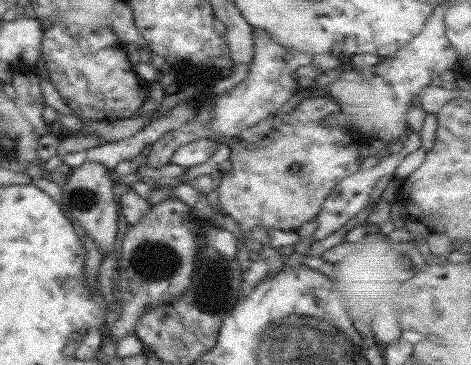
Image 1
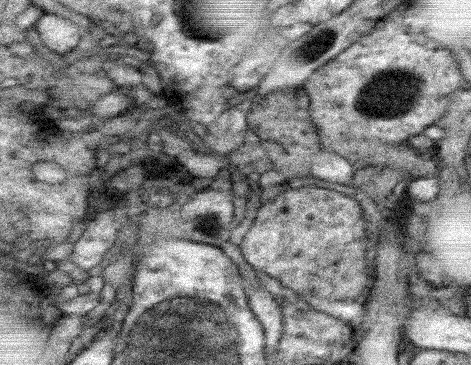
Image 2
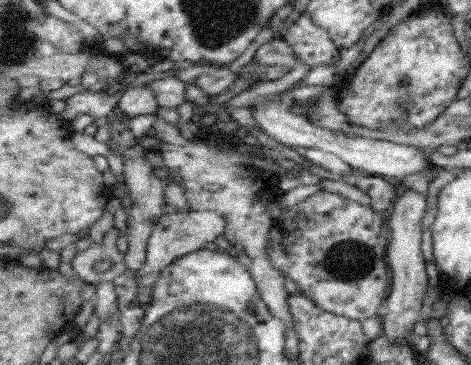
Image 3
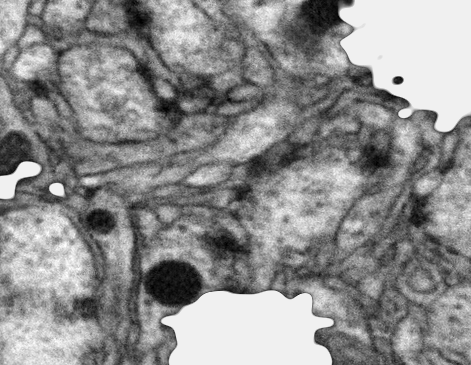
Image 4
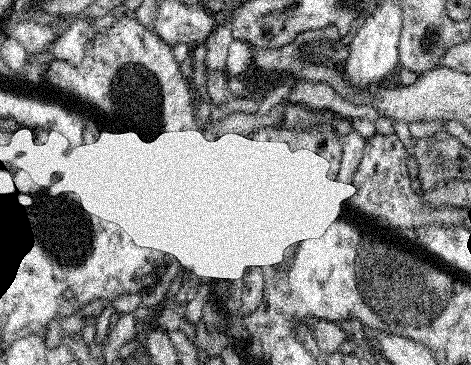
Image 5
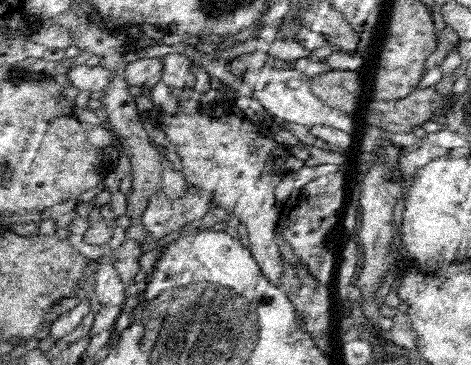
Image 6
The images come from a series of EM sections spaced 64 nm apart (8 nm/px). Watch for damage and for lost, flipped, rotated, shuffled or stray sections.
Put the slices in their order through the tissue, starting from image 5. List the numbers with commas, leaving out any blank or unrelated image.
5, 2, 3, 6, 4, 1

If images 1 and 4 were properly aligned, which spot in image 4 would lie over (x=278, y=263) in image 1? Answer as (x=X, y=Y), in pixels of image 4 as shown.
(x=296, y=284)

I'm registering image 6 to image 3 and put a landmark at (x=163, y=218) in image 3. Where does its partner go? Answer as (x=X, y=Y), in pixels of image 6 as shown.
(x=165, y=192)

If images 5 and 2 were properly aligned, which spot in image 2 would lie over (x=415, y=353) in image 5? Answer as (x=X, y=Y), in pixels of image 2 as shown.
(x=101, y=362)

